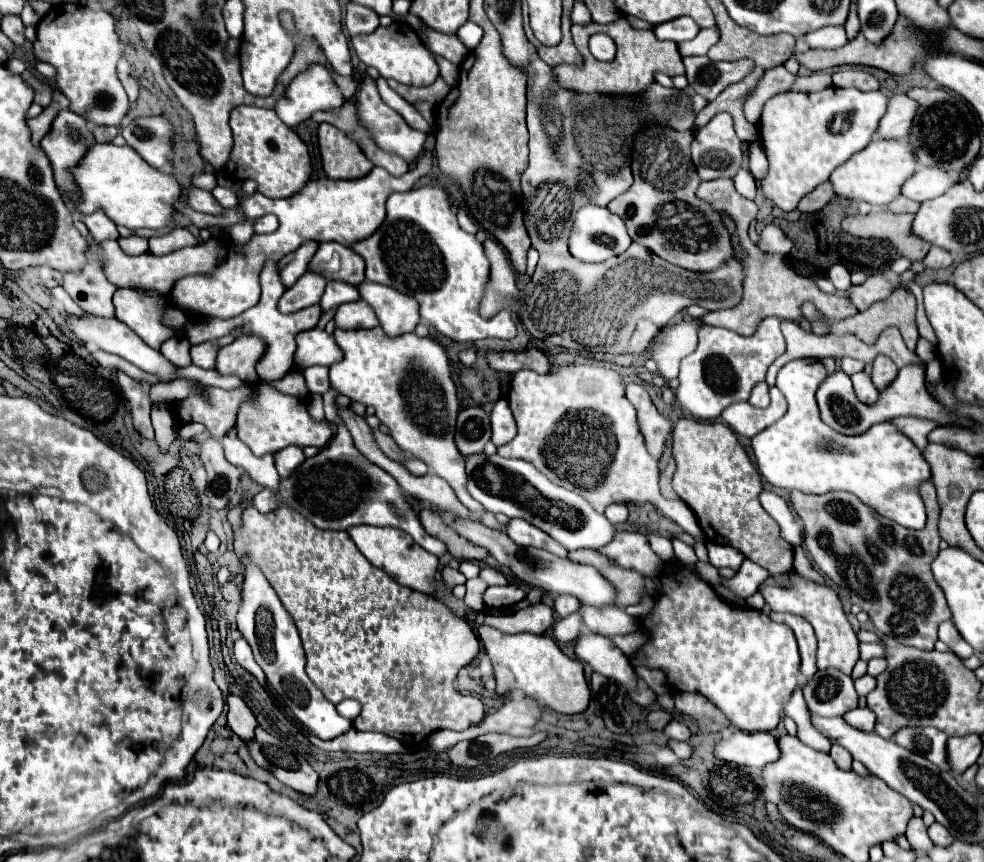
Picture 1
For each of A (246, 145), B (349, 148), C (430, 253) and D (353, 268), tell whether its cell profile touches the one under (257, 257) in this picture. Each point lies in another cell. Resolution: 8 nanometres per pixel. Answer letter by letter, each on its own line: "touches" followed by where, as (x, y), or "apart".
A: touches (283, 197)
B: touches (349, 179)
C: touches (384, 218)
D: touches (337, 242)

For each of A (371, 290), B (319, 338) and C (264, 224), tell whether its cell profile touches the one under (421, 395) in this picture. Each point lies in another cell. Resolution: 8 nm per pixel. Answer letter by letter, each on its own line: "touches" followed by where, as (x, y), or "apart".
A: touches (395, 335)
B: touches (340, 351)
C: apart

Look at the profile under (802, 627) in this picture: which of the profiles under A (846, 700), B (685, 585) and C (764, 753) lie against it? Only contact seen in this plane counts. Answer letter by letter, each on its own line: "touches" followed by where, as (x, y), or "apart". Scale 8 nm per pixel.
A: touches (812, 677)
B: touches (795, 640)
C: apart

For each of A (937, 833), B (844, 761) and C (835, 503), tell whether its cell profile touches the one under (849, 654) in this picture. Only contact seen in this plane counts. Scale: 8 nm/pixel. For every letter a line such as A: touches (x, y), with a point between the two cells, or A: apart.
A: apart
B: apart
C: touches (832, 581)

